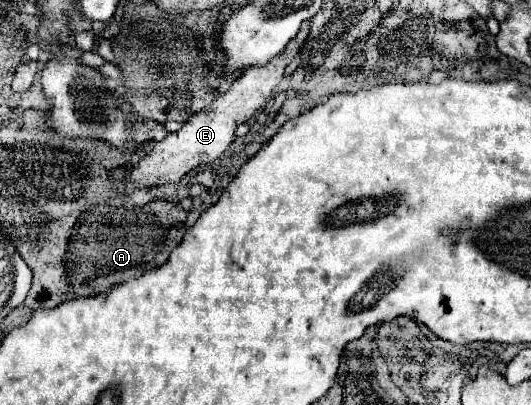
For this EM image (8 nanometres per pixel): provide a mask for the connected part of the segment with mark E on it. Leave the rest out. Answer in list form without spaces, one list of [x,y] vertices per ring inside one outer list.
[[[303,23],[295,39],[287,43],[285,51],[281,55],[275,55],[267,65],[249,67],[241,77],[237,77],[225,93],[221,93],[209,107],[195,113],[177,133],[169,133],[163,141],[155,143],[155,147],[127,173],[127,181],[139,183],[145,187],[159,187],[167,183],[177,183],[185,173],[195,169],[201,163],[213,163],[217,157],[225,153],[225,149],[235,141],[235,129],[237,125],[249,121],[255,111],[263,107],[263,103],[269,99],[273,89],[279,85],[279,81],[285,75],[287,65],[295,59],[295,55],[301,49],[301,43],[309,35],[309,23]]]

